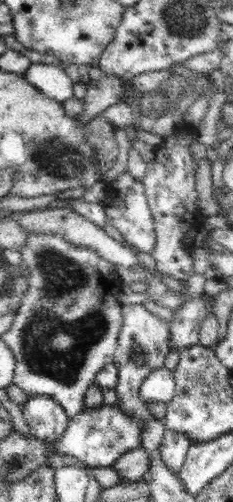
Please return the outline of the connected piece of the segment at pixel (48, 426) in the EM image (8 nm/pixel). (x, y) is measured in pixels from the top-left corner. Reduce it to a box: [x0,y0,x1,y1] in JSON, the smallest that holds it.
[22,395,69,443]

